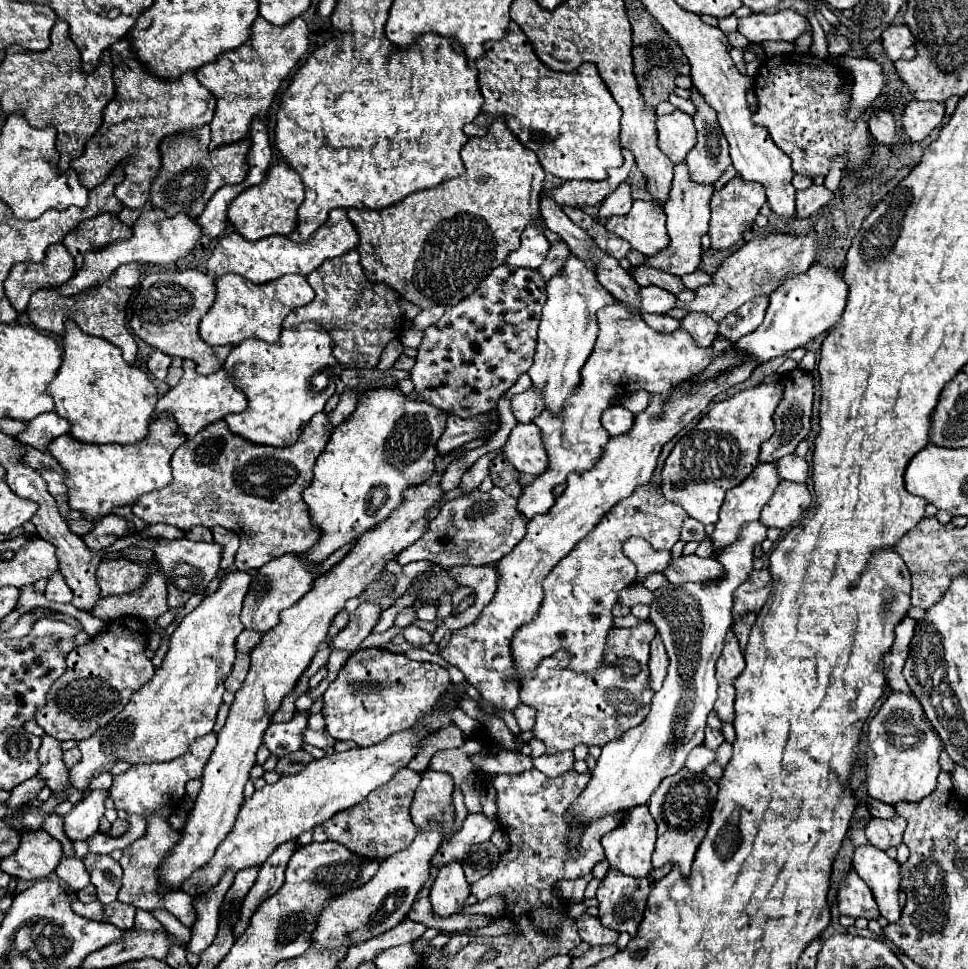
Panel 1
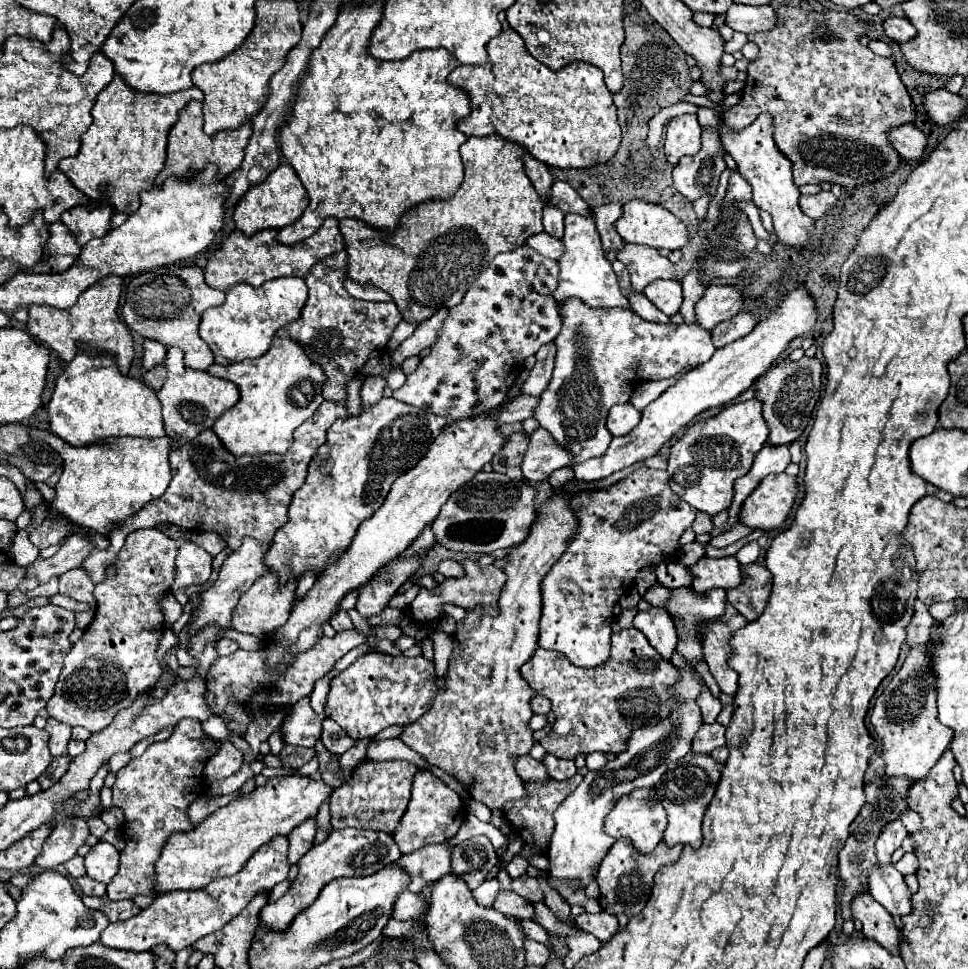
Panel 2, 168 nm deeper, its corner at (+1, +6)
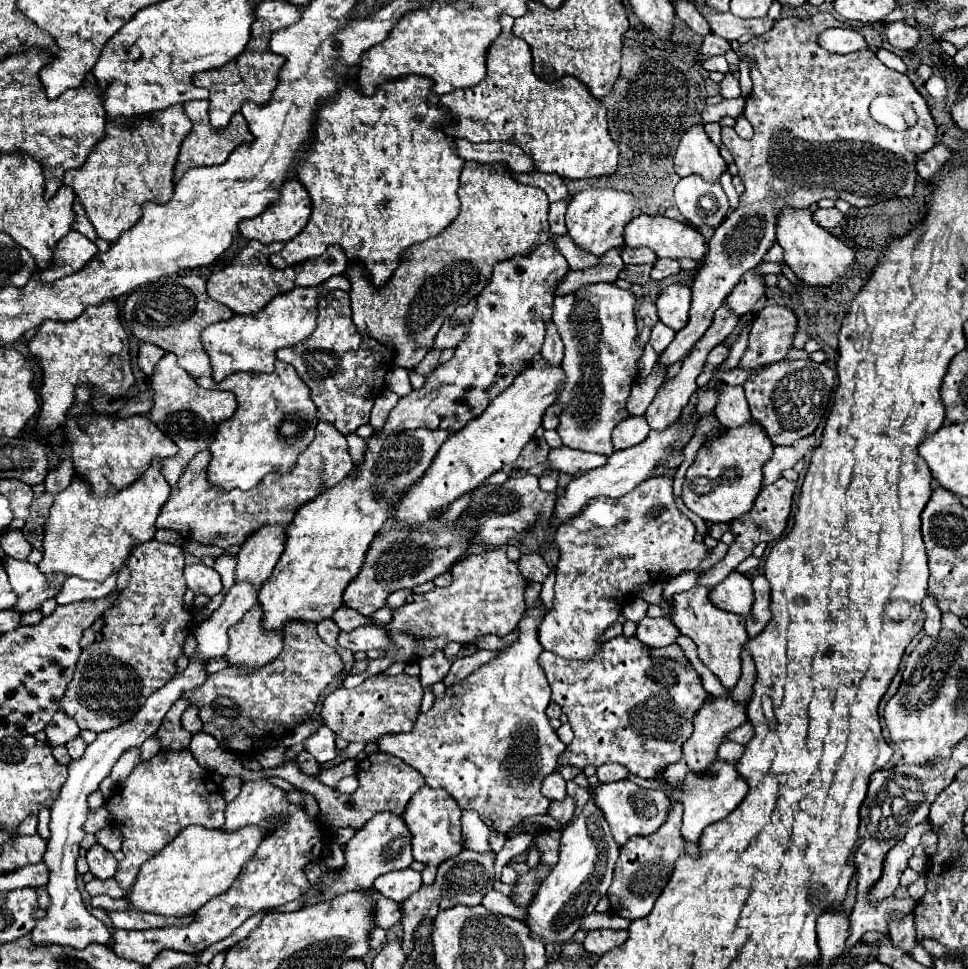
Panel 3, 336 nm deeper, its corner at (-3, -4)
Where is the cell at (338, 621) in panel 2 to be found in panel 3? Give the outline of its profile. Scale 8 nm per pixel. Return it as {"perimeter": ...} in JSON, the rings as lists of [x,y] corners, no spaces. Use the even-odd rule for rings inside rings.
{"perimeter":[[[361,626],[361,628],[355,628],[351,632],[339,632],[337,642],[341,648],[349,648],[351,652],[359,652],[359,650],[367,652],[371,648],[395,646],[391,642],[391,638],[387,636],[387,632],[377,628],[377,626]]]}

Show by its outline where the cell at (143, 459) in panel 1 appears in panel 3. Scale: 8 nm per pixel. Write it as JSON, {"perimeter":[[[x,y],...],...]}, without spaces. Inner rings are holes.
{"perimeter":[[[155,458],[143,476],[113,496],[95,496],[89,482],[75,474],[69,488],[53,500],[51,516],[45,524],[43,560],[37,564],[39,570],[47,578],[55,572],[63,572],[65,576],[97,582],[113,574],[127,560],[133,546],[153,540],[157,532],[155,520],[171,494],[171,486],[163,478],[161,468],[161,458]]]}

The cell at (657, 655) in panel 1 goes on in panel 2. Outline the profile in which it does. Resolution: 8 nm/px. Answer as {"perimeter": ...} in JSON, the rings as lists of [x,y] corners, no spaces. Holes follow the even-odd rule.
{"perimeter":[[[649,608],[647,612],[637,612],[633,626],[645,634],[651,646],[669,660],[677,646],[677,630],[673,618],[663,608]]]}

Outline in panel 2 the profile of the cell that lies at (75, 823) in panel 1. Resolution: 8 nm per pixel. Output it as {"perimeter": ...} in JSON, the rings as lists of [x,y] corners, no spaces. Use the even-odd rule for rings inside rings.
{"perimeter":[[[67,820],[63,824],[55,824],[51,836],[47,838],[47,844],[43,844],[43,852],[39,854],[35,866],[51,870],[65,864],[77,854],[77,848],[85,842],[87,836],[89,828],[85,820]]]}

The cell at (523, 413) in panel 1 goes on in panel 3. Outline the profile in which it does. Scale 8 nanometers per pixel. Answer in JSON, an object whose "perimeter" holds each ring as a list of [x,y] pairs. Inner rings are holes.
{"perimeter":[[[553,322],[549,326],[549,330],[547,330],[547,342],[541,348],[541,356],[549,366],[559,366],[561,360],[563,360],[563,342],[561,342],[559,332],[555,330]]]}

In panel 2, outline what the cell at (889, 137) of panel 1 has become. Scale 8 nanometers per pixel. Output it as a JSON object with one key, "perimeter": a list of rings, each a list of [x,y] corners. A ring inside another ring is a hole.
{"perimeter":[[[905,124],[905,126],[893,128],[889,132],[889,138],[891,138],[895,150],[903,156],[903,160],[917,160],[917,158],[921,158],[925,154],[927,140],[929,140],[913,124]]]}

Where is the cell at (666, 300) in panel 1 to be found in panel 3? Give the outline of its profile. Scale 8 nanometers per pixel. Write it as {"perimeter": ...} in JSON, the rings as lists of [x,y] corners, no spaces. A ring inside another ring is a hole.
{"perimeter":[[[671,284],[665,290],[661,290],[655,304],[657,304],[659,320],[671,326],[673,330],[681,330],[689,320],[691,288],[683,284]]]}

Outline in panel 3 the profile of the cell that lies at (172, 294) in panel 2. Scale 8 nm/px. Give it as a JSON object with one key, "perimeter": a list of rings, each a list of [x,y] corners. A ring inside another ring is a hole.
{"perimeter":[[[167,276],[159,278],[157,282],[151,282],[139,290],[135,290],[125,306],[123,306],[123,318],[133,336],[141,342],[155,344],[163,348],[165,352],[173,352],[179,358],[179,364],[193,376],[211,376],[211,360],[209,354],[201,346],[201,332],[209,324],[229,320],[233,316],[227,306],[215,302],[205,292],[205,278],[201,276]]]}

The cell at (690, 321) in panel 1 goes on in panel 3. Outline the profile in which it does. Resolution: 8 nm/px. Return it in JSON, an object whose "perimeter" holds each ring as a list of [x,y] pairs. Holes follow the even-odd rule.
{"perimeter":[[[749,270],[747,274],[743,274],[741,282],[733,288],[733,292],[725,298],[725,304],[741,318],[751,312],[753,304],[763,296],[763,292],[765,292],[763,276],[757,276],[755,272]]]}

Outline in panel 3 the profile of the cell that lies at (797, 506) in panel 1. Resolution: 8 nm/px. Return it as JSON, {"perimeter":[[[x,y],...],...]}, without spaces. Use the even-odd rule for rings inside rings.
{"perimeter":[[[781,478],[779,482],[771,484],[771,486],[765,486],[761,492],[759,492],[759,498],[755,498],[755,506],[743,514],[743,518],[737,518],[735,522],[731,522],[731,530],[735,534],[735,544],[729,546],[729,552],[727,556],[715,564],[713,568],[709,568],[707,572],[699,574],[697,578],[697,584],[699,586],[709,586],[713,588],[715,584],[719,584],[723,578],[727,578],[727,574],[731,570],[737,568],[739,562],[743,562],[747,556],[751,556],[753,548],[759,544],[759,542],[773,542],[777,540],[783,530],[787,528],[787,518],[789,518],[789,512],[791,512],[791,500],[793,500],[793,492],[795,492],[795,482],[789,482],[785,478]]]}

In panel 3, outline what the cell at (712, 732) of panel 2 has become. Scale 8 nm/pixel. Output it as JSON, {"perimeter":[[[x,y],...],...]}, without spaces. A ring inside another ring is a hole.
{"perimeter":[[[741,724],[737,728],[733,728],[731,732],[725,734],[725,742],[739,742],[739,744],[747,744],[753,736],[753,730],[751,730],[751,724]]]}

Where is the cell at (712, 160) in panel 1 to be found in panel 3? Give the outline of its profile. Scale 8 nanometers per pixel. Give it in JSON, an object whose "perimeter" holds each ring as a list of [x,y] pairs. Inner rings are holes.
{"perimeter":[[[699,174],[679,180],[675,186],[675,202],[679,212],[697,228],[717,228],[729,212],[729,200],[719,182],[705,182]]]}

